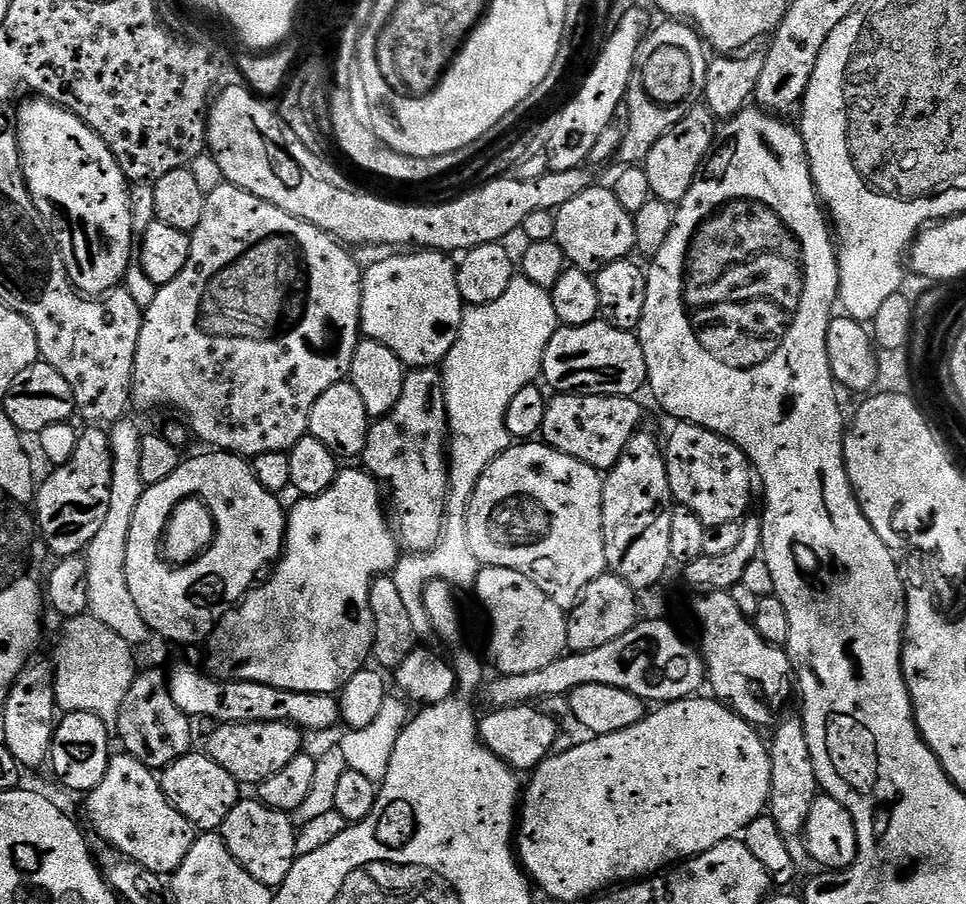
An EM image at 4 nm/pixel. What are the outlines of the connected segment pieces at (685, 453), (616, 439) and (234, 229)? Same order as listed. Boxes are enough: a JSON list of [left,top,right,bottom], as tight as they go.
[[663,422,754,528],[540,395,644,470],[131,182,362,458]]

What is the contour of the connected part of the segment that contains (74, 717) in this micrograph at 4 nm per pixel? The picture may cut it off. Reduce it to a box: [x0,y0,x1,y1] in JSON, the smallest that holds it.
[50,711,114,794]

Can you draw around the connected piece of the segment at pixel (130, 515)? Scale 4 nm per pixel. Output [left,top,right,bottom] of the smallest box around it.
[86,418,150,646]

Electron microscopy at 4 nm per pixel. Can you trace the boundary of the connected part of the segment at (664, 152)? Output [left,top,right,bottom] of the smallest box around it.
[642,106,718,206]

